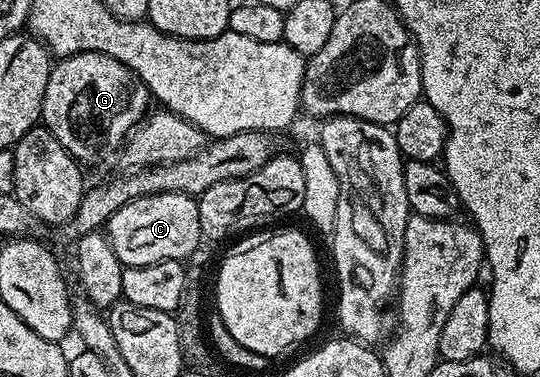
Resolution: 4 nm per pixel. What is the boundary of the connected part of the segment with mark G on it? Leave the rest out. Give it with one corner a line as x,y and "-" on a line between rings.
83,51
77,55
63,56
59,61
53,62
50,81
46,81
42,123
78,161
96,159
115,147
120,149
125,146
126,136
149,114
148,103
150,104
148,86
126,65
109,55

